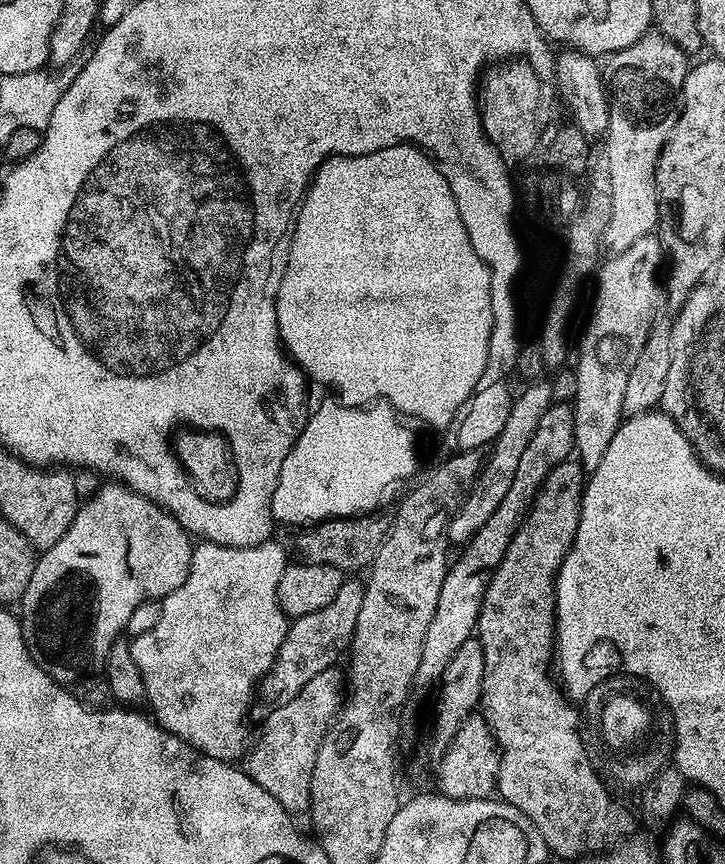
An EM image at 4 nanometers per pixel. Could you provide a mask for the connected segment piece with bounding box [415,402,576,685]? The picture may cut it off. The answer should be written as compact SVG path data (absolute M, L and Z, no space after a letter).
M554 402L548 407L546 414L542 414L534 435L530 437L530 443L527 444L526 451L516 467L514 479L510 481L510 490L506 490L506 498L498 502L498 510L490 514L486 526L482 526L482 530L474 533L463 545L464 553L457 560L455 557L451 561L446 578L442 582L442 590L438 594L434 616L430 618L426 626L426 636L422 638L422 650L415 678L417 685L435 685L446 670L446 662L450 662L454 650L473 639L489 573L498 566L498 562L502 562L502 554L506 554L510 538L518 530L518 526L522 526L532 505L532 499L538 494L546 474L550 474L550 470L554 470L558 462L569 459L575 446L574 407L571 403Z

